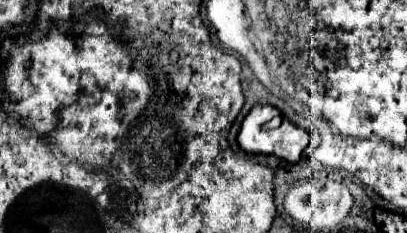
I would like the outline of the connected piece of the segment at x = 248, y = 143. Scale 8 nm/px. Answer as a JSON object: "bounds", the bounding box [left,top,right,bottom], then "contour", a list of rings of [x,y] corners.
{"bounds":[238,105,308,163],"contour":[[[254,105],[252,111],[244,117],[242,129],[238,135],[238,143],[248,153],[264,153],[276,155],[290,163],[300,161],[302,149],[308,145],[308,133],[296,127],[292,121],[284,117],[278,129],[264,129],[264,125],[278,115],[274,105]]]}

